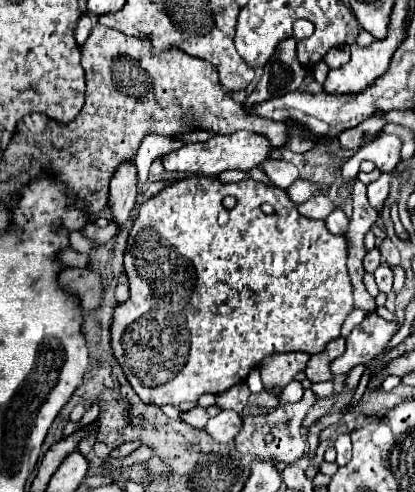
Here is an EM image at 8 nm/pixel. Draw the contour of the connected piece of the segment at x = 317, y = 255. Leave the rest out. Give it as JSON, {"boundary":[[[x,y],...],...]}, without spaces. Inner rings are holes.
{"boundary":[[[191,176],[185,180],[179,180],[165,190],[161,190],[157,196],[149,198],[133,224],[133,230],[129,234],[129,244],[125,252],[125,276],[129,280],[129,292],[131,298],[125,304],[119,304],[113,314],[113,326],[111,326],[111,346],[115,352],[115,358],[119,360],[129,384],[137,392],[137,396],[143,402],[153,402],[157,406],[173,404],[179,406],[183,402],[197,402],[197,398],[205,392],[211,394],[223,394],[237,382],[243,382],[251,368],[257,368],[267,356],[271,354],[283,354],[283,352],[307,352],[307,354],[319,354],[327,342],[339,336],[341,324],[347,318],[347,314],[353,310],[353,294],[351,294],[351,280],[345,268],[347,260],[347,240],[345,236],[335,236],[325,228],[323,220],[309,220],[299,216],[297,206],[289,200],[285,190],[279,188],[267,188],[261,182],[255,180],[243,180],[237,184],[225,184],[217,176]],[[225,196],[235,196],[237,204],[233,210],[225,210],[221,200]],[[267,202],[273,206],[275,214],[265,214],[261,210],[261,204]],[[221,212],[227,212],[227,226],[221,226]]]}

